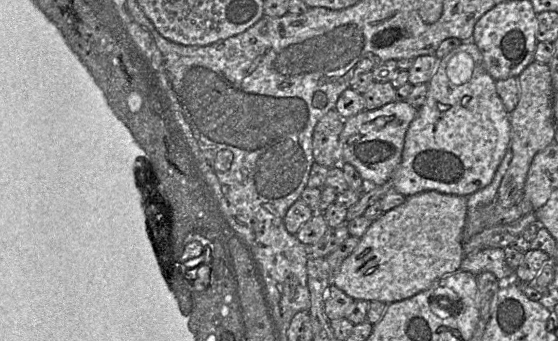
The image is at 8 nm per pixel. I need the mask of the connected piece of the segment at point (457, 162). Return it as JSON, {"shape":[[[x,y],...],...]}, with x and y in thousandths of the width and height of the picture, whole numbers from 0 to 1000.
{"shape":[[[842,120],[830,126],[787,176],[785,196],[767,240],[767,273],[760,308],[737,358],[726,402],[719,475],[703,519],[685,540],[649,563],[645,587],[622,613],[622,654],[645,636],[656,613],[697,560],[708,557],[726,578],[762,560],[783,560],[839,578],[871,548],[885,522],[887,504],[903,463],[916,408],[914,334],[889,267],[889,235],[864,191],[864,164]]]}

